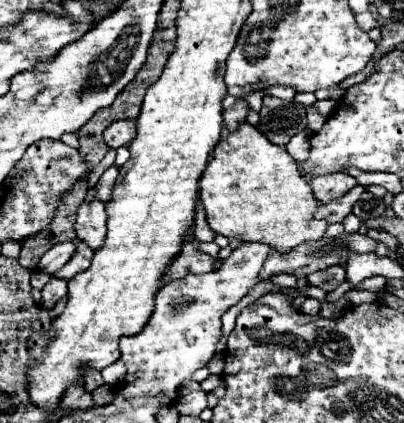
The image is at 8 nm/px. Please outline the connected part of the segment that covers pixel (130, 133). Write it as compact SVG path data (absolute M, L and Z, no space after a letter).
M114 121L104 131L104 141L108 143L108 147L114 147L114 149L128 145L134 137L136 137L136 123L134 121Z

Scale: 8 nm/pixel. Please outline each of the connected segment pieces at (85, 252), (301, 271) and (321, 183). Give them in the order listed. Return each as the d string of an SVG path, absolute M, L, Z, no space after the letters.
M78 241L74 257L62 269L58 269L58 273L54 273L54 275L62 277L62 279L72 279L76 273L86 271L86 267L90 265L90 259L92 259L92 249L84 241Z
M342 233L340 237L322 237L322 241L312 241L312 243L306 243L306 245L298 245L298 249L292 249L288 253L276 253L272 251L266 261L264 261L264 267L262 267L262 273L260 273L260 279L270 279L272 275L276 273L290 273L290 275L296 275L296 277L308 277L310 273L314 271L320 271L320 269L326 269L326 267L332 267L332 265L340 265L342 261L348 261L348 257L352 253L370 253L374 251L378 245L376 239L368 237L368 235L362 235L362 233Z
M332 173L332 175L322 175L310 181L310 187L314 191L314 197L322 203L334 201L348 193L356 185L356 179L350 177L348 173Z

